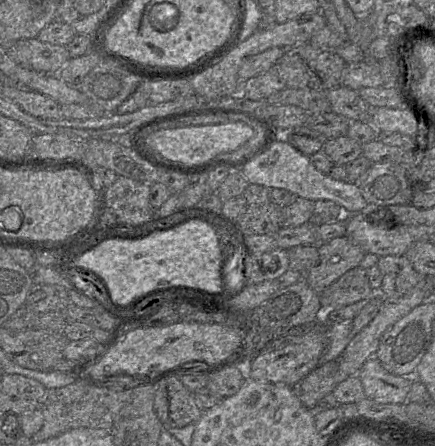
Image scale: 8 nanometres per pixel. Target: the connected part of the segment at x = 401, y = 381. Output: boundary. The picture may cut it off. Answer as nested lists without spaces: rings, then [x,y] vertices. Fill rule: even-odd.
[[[375,356],[365,361],[357,375],[361,380],[365,397],[382,404],[406,403],[414,381],[414,376],[390,373]]]

